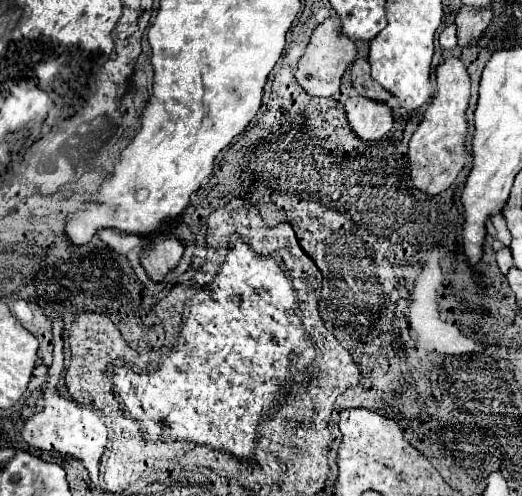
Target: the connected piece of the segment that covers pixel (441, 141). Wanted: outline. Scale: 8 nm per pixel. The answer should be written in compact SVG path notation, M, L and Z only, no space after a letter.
M447 58L443 64L437 66L435 74L437 74L437 92L433 96L433 102L425 110L419 128L411 136L407 152L413 186L427 194L445 192L455 182L455 178L469 160L465 142L469 132L467 108L471 100L471 78L467 66L459 58Z

